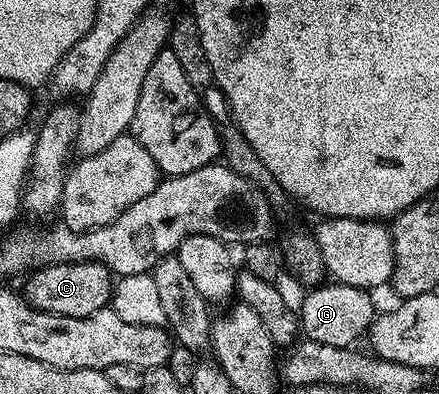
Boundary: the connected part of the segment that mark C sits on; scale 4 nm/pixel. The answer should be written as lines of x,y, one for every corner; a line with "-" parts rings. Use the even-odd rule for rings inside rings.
50,262
38,265
33,272
25,282
23,297
34,310
86,318
97,310
106,309
113,297
114,275
99,262

